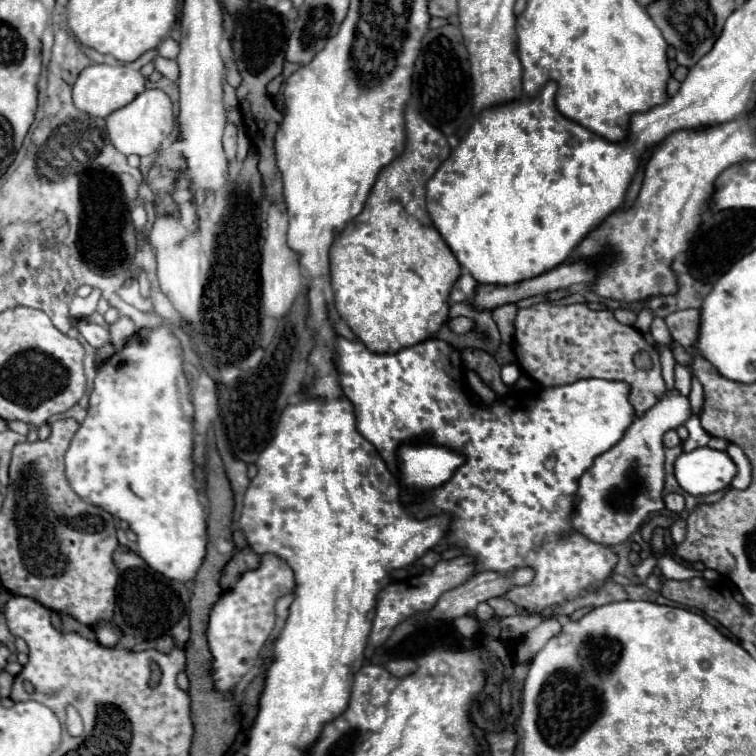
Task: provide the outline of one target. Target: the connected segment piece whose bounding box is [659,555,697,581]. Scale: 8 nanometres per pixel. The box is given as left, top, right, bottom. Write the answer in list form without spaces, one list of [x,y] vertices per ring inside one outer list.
[[[667,555],[659,559],[659,567],[661,567],[663,575],[665,575],[665,577],[669,577],[669,579],[687,581],[687,579],[693,579],[693,577],[697,575],[693,569],[689,569],[689,567],[685,567],[685,565],[677,563],[677,561],[673,561],[673,559],[671,559],[671,557],[667,557]]]

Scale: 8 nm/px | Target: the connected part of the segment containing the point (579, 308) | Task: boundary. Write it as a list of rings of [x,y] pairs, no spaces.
[[[535,303],[527,309],[519,309],[515,319],[513,351],[519,367],[543,387],[565,385],[589,377],[627,383],[629,403],[635,409],[635,417],[641,417],[655,407],[667,391],[661,377],[659,355],[655,349],[651,355],[651,345],[643,335],[635,327],[619,323],[613,317],[613,311],[593,311],[587,303],[563,307]]]

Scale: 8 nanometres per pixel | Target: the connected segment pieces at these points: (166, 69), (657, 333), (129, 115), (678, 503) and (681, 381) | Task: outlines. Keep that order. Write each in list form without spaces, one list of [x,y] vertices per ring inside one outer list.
[[[155,57],[155,69],[157,69],[163,77],[167,77],[167,79],[171,79],[171,81],[177,81],[177,77],[179,77],[177,61],[163,59],[163,57]]]
[[[653,317],[651,323],[651,335],[656,343],[667,345],[667,347],[671,345],[672,337],[669,335],[667,325],[665,325],[665,321],[663,321],[661,317]]]
[[[145,89],[143,95],[137,95],[127,107],[121,107],[119,111],[113,111],[107,117],[107,133],[111,143],[115,145],[117,151],[123,155],[151,155],[159,149],[161,141],[171,135],[175,125],[175,115],[173,115],[173,103],[169,95],[161,89]]]
[[[669,493],[669,495],[663,497],[663,501],[665,501],[665,509],[671,511],[671,513],[683,513],[683,509],[685,509],[685,499],[683,499],[683,495]]]
[[[675,365],[675,389],[687,397],[689,391],[691,391],[691,371],[681,367],[681,365]]]

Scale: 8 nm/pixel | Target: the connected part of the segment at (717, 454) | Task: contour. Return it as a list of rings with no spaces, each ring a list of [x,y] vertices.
[[[699,447],[681,453],[675,461],[675,479],[683,491],[695,497],[717,493],[729,487],[737,467],[723,451]]]

